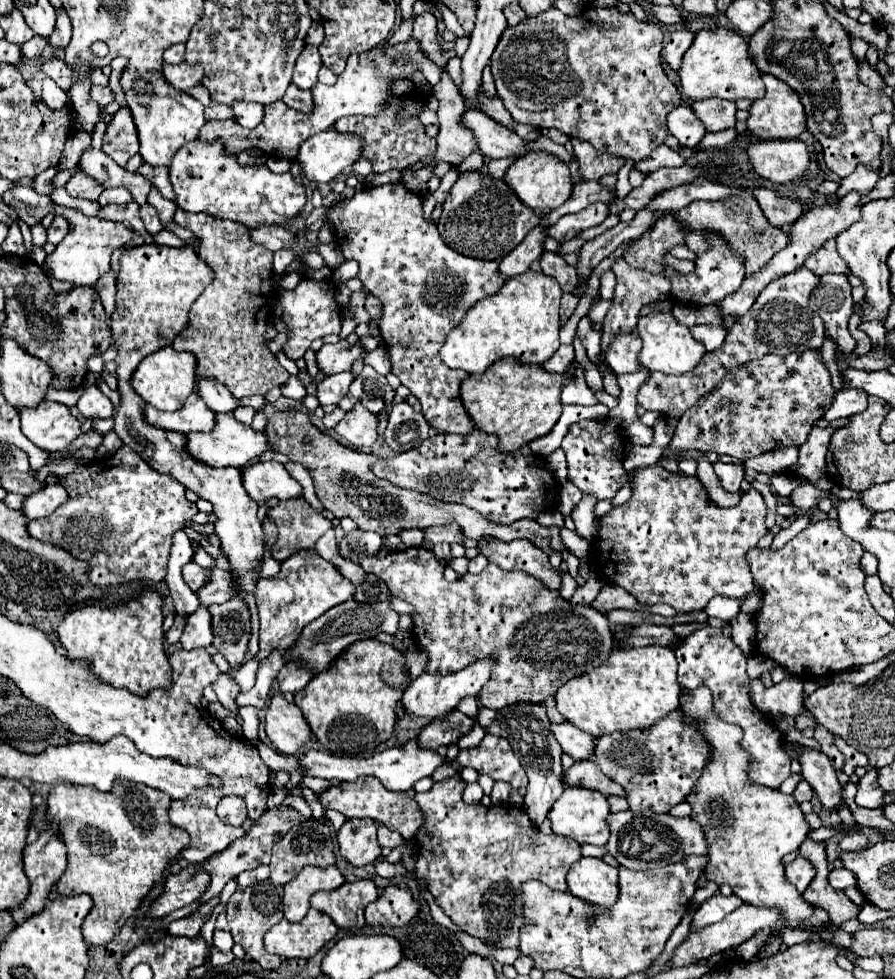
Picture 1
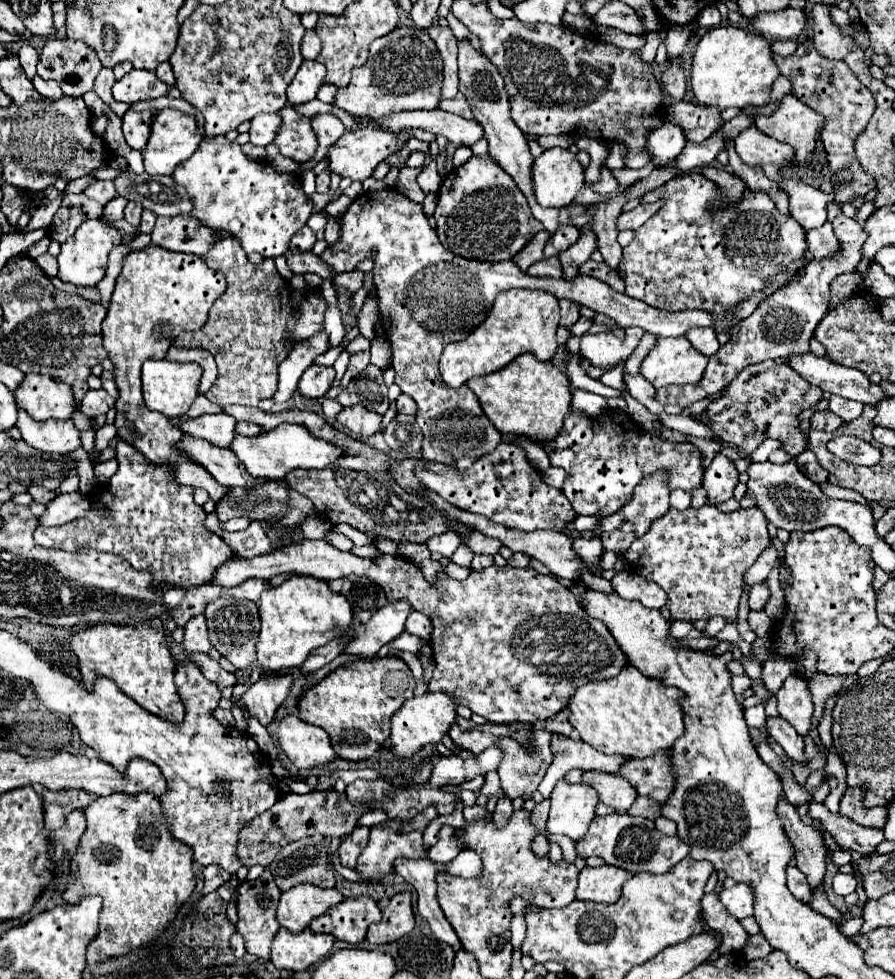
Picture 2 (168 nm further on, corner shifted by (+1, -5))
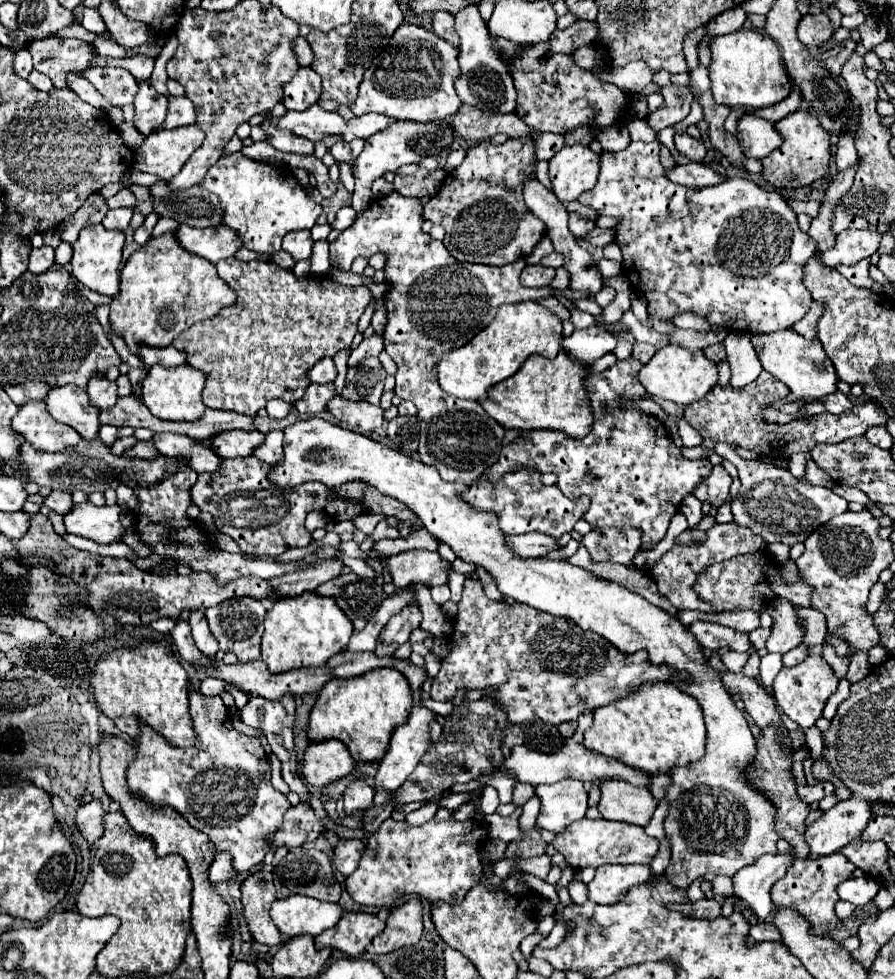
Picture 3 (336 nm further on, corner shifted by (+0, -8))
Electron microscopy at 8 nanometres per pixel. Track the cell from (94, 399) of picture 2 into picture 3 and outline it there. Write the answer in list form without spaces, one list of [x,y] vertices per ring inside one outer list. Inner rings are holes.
[[[92,378],[88,382],[88,390],[86,392],[90,396],[90,404],[96,406],[98,410],[110,410],[118,400],[116,384],[108,382],[106,378]]]

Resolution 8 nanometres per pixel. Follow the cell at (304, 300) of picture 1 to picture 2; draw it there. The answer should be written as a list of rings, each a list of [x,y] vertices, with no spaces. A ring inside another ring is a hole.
[[[321,331],[317,335],[313,335],[311,339],[297,343],[289,357],[279,365],[279,383],[277,383],[277,391],[271,397],[273,403],[285,403],[289,401],[289,397],[297,391],[297,383],[303,375],[303,371],[307,367],[313,365],[315,357],[327,351],[327,333]]]

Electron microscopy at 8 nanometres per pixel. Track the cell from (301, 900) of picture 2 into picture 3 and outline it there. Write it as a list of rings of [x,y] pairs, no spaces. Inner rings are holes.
[[[292,894],[290,898],[282,898],[272,904],[270,916],[276,928],[288,938],[300,934],[318,936],[338,922],[342,916],[342,906]]]

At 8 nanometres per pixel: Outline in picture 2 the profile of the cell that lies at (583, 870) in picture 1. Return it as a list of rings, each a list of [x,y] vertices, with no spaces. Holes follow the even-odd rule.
[[[613,865],[585,867],[579,873],[577,899],[595,903],[615,903],[621,897],[621,885],[633,875]]]

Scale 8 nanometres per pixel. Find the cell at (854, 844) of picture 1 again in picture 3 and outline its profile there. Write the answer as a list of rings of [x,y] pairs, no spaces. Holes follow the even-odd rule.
[[[834,852],[834,854],[830,854],[826,858],[820,858],[820,860],[812,860],[812,858],[800,860],[800,858],[796,858],[792,862],[792,866],[788,868],[786,876],[780,878],[772,886],[772,902],[774,902],[774,906],[786,904],[786,908],[792,908],[792,910],[800,912],[806,920],[812,922],[814,932],[828,934],[838,922],[838,918],[834,914],[834,904],[838,902],[836,888],[838,888],[840,882],[844,882],[846,878],[852,876],[854,868],[856,866],[840,852]]]

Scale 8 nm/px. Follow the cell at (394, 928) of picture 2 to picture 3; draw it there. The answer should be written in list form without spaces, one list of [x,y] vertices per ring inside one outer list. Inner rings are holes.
[[[414,896],[390,910],[386,928],[372,940],[376,954],[388,954],[402,946],[412,946],[422,936],[422,904]]]

